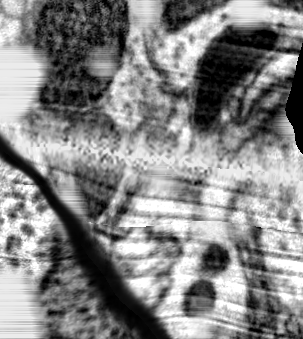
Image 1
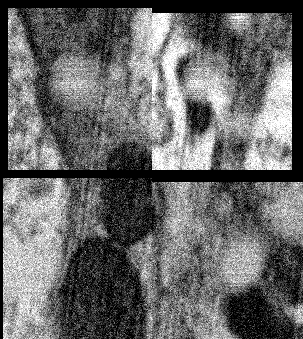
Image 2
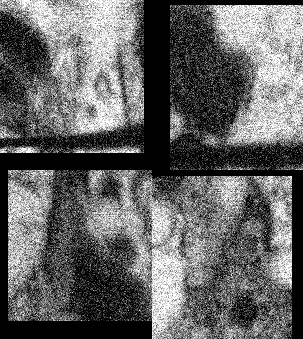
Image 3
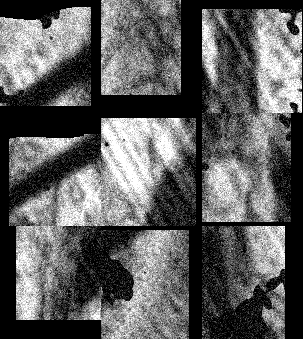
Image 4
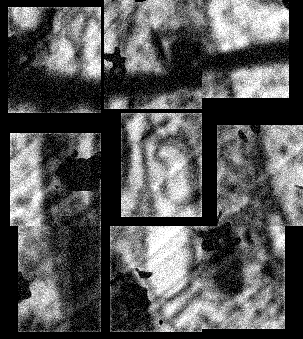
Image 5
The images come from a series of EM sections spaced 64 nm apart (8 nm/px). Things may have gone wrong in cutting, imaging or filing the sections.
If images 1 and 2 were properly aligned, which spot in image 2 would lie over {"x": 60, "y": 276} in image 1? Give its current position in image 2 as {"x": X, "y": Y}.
{"x": 39, "y": 40}

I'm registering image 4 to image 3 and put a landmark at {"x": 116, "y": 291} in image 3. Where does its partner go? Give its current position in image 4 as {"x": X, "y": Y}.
{"x": 189, "y": 186}

